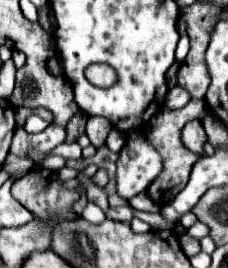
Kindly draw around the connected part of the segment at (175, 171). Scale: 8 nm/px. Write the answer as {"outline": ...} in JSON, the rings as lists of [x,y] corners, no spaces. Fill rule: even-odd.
{"outline":[[[190,101],[186,107],[182,109],[162,109],[158,111],[152,119],[150,119],[150,129],[148,129],[148,139],[150,143],[154,145],[154,149],[162,155],[164,159],[164,169],[160,173],[160,177],[148,187],[148,197],[156,203],[156,205],[166,205],[168,201],[172,201],[172,197],[176,193],[180,193],[180,189],[184,189],[184,185],[188,183],[188,177],[190,177],[190,171],[192,171],[192,165],[200,159],[200,155],[188,151],[182,141],[180,141],[180,133],[182,133],[182,127],[195,119],[202,119],[208,115],[207,105],[204,105],[204,101]]]}

